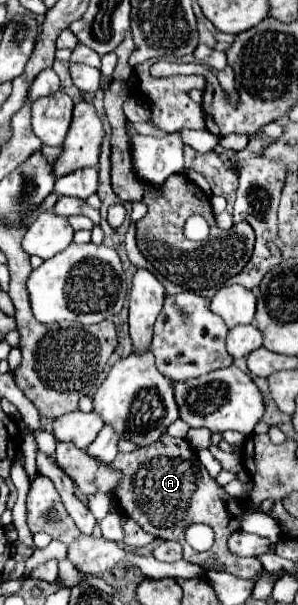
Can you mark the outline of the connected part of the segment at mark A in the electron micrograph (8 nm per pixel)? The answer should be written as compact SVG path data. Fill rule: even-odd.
M161 438L153 442L153 446L137 448L133 452L119 452L117 458L111 462L113 468L123 472L123 482L121 482L121 510L133 518L135 522L141 524L141 528L149 534L155 534L161 540L177 540L183 546L183 558L191 564L203 566L207 558L215 558L221 562L229 574L235 574L239 578L255 578L261 570L263 564L259 558L239 558L229 552L227 540L233 532L241 530L243 516L253 514L253 512L263 512L269 514L273 508L273 502L263 500L257 508L253 504L235 496L229 496L223 492L223 488L209 476L207 470L203 470L197 452L189 446L187 440L183 438L171 438L169 444L165 444ZM193 522L205 522L215 530L215 544L207 552L197 552L185 542L185 528Z

